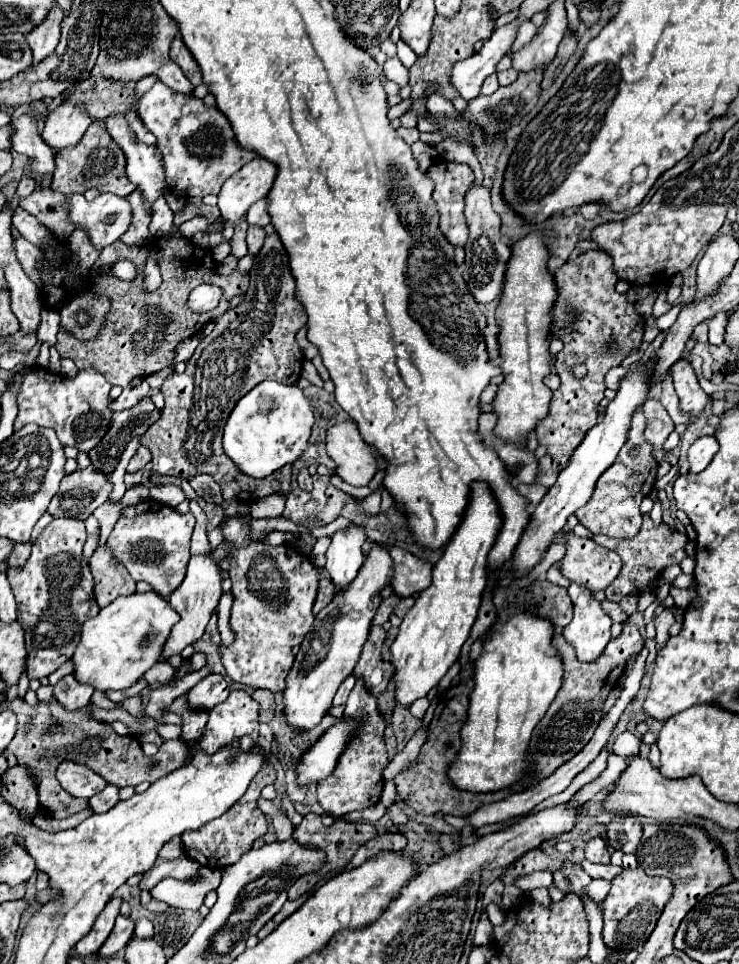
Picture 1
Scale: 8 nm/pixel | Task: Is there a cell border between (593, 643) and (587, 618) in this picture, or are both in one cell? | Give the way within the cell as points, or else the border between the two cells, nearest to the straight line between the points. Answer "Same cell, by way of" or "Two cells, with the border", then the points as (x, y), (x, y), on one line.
Same cell, by way of (591, 631)

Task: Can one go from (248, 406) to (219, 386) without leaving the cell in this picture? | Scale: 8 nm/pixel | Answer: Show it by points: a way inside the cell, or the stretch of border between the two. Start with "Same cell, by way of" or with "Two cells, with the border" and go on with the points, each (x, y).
Two cells, with the border (229, 457), (226, 456), (223, 449), (222, 438), (227, 419), (235, 405), (253, 387), (256, 387), (263, 381), (275, 380), (284, 384), (297, 384)

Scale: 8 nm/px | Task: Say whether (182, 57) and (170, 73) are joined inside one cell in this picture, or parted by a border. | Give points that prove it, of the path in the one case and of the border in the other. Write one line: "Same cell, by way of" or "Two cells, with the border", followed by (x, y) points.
Two cells, with the border (170, 60), (174, 61), (182, 69), (182, 72), (185, 74), (185, 77), (187, 77), (187, 79), (190, 81), (190, 84), (193, 86), (194, 90)

